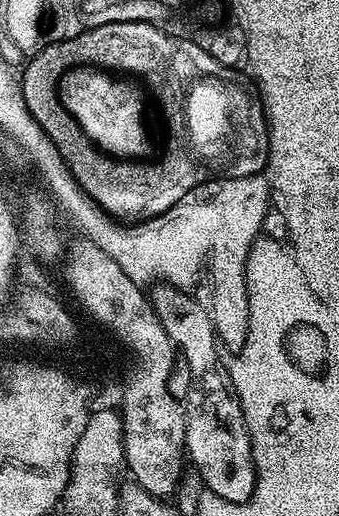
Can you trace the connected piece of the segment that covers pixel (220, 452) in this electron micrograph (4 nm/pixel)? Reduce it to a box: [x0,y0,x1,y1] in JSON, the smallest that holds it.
[184,386,251,482]

